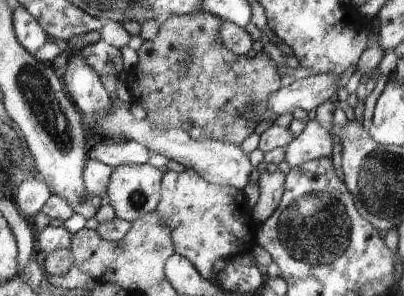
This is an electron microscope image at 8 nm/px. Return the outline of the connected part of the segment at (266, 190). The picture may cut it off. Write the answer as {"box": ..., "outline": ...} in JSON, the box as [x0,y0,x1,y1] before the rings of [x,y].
{"box":[252,169,285,223],"outline":[[[278,169],[275,172],[262,172],[257,180],[259,186],[259,200],[252,212],[256,220],[263,223],[278,208],[281,196],[284,194],[285,174]]]}

